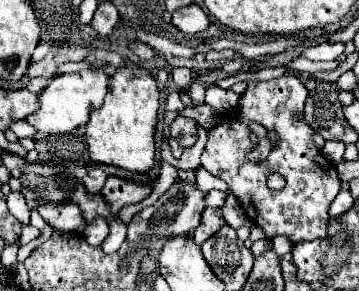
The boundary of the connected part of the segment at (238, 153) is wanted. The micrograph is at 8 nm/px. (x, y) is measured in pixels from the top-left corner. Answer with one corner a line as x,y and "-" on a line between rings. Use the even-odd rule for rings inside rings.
283,74
269,82
249,82
237,106
237,118
223,114
221,122
209,130
209,140
201,154
201,166
229,186
253,224
263,228
267,240
285,236
291,244
299,244
325,238
329,206
341,190
335,166
319,152
313,142
315,130
305,122
303,108
307,96
305,84
293,74
-
251,122
263,124
277,136
275,146
263,162
247,160
247,154
257,146
251,140
-
273,172
287,180
283,190
271,190
267,186
267,176

